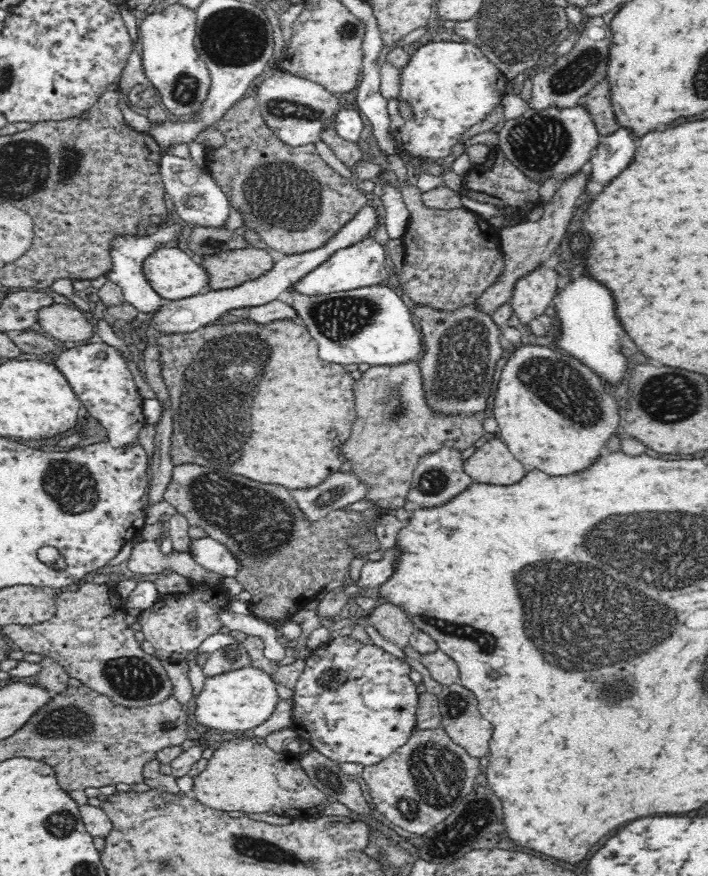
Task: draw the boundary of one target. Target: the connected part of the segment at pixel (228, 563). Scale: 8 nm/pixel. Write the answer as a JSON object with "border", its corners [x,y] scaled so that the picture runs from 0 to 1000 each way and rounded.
{"border":[[[299,613],[285,614],[277,619],[268,618],[268,632],[273,638],[301,654],[305,652],[311,658],[336,658],[336,653],[345,648],[342,638],[323,623],[302,616]]]}

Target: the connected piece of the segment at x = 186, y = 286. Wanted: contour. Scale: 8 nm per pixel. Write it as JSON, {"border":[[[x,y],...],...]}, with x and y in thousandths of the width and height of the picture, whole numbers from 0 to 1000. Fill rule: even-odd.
{"border":[[[226,282],[215,292],[205,297],[205,311],[212,325],[240,344],[270,340],[297,330],[298,316],[295,308],[271,297],[266,288],[254,282]]]}

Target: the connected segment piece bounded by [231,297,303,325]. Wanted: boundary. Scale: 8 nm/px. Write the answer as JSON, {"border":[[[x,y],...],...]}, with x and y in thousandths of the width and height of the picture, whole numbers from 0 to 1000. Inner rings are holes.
{"border":[[[403,339],[367,349],[339,352],[328,355],[326,358],[339,364],[349,364],[352,368],[364,370],[410,365],[418,370],[428,371],[428,364]]]}

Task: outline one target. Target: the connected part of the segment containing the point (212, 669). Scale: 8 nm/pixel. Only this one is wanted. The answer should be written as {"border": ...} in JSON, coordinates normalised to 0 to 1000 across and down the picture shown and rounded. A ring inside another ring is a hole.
{"border":[[[340,736],[312,739],[302,743],[287,758],[288,772],[302,772],[355,759],[349,742]]]}

